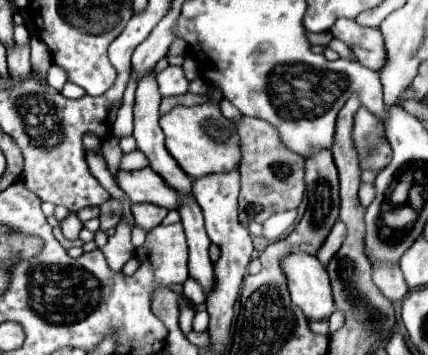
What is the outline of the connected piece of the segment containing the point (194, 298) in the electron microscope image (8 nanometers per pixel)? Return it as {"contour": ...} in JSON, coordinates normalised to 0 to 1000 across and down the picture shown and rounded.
{"contour":[[[439,780],[439,786],[430,792],[430,803],[425,803],[425,825],[430,825],[453,859],[467,859],[467,854],[481,848],[481,825],[477,825],[477,814],[472,814],[467,797],[453,792],[449,780]]]}

